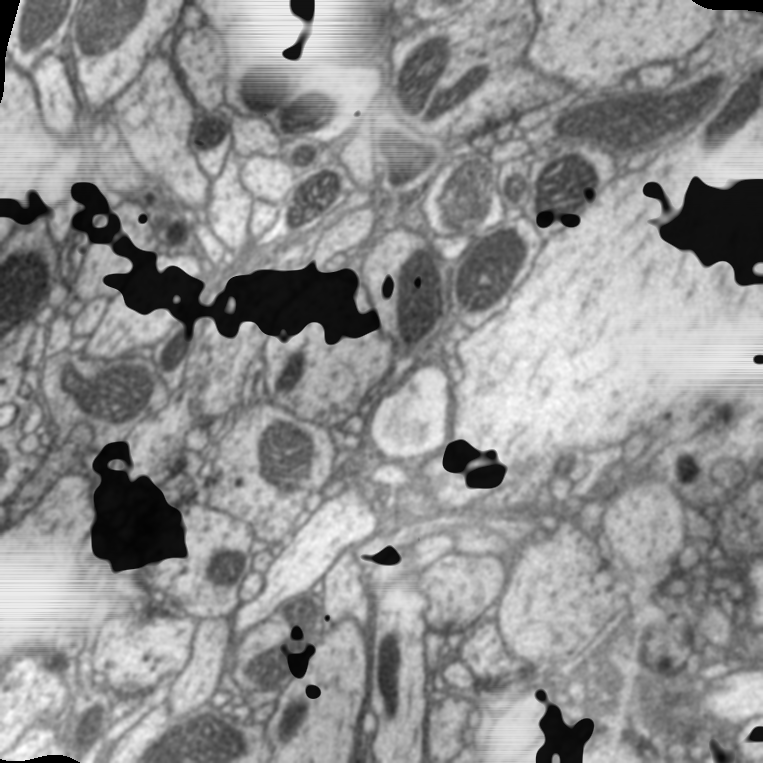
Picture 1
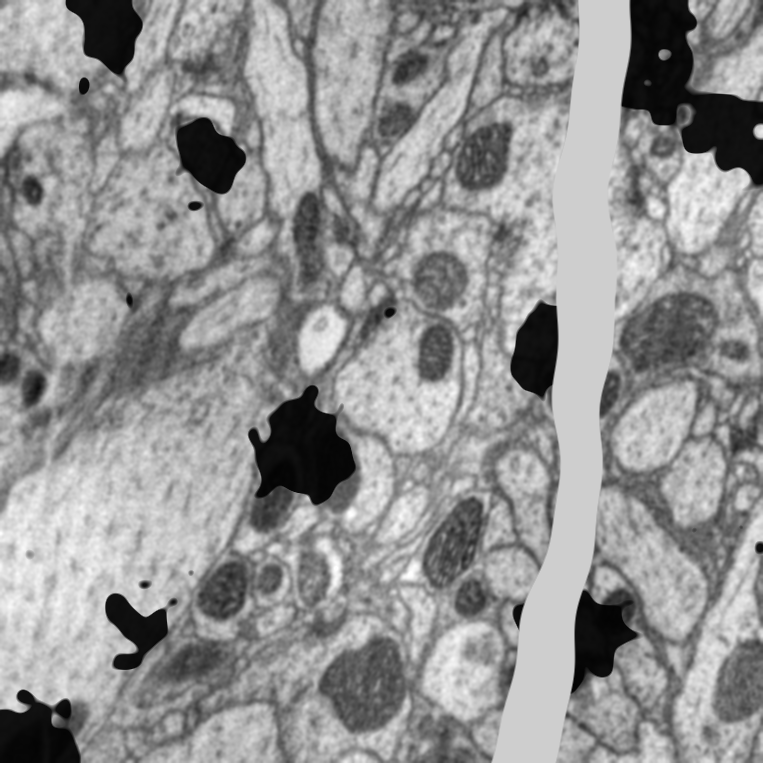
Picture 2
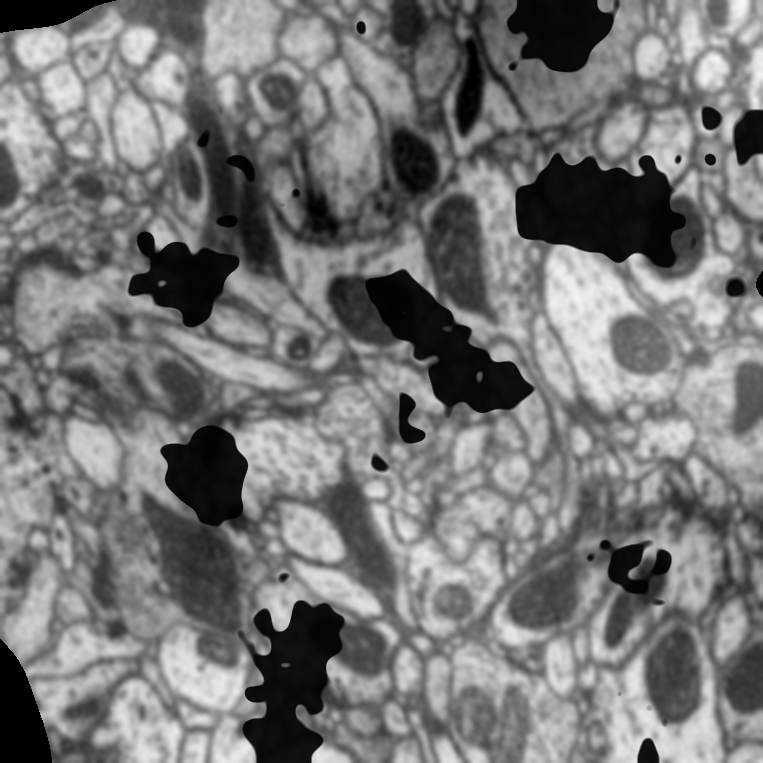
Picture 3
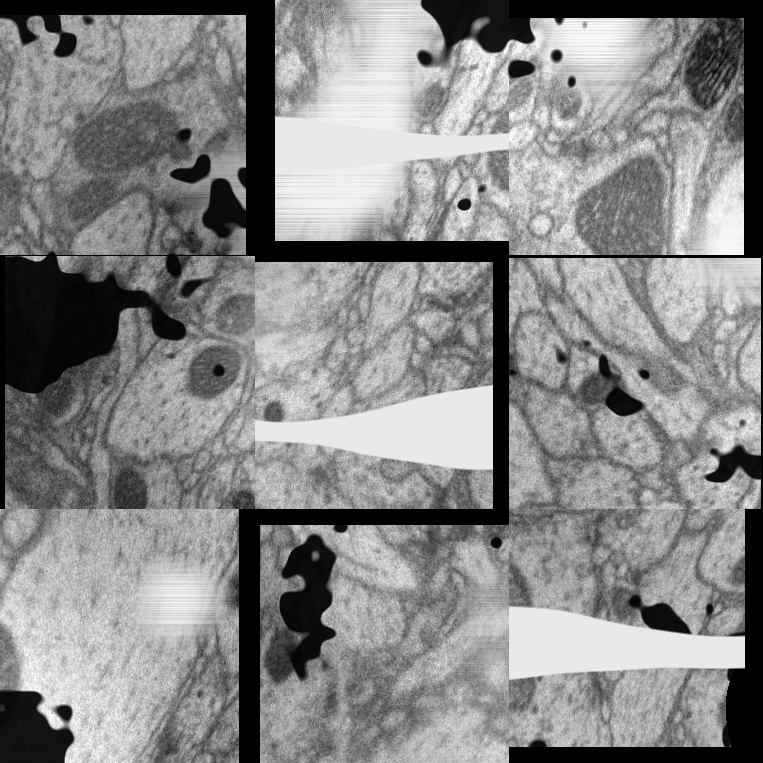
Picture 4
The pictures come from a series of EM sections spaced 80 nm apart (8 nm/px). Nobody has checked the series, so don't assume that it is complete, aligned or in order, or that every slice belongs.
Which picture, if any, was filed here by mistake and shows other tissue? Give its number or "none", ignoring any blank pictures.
3

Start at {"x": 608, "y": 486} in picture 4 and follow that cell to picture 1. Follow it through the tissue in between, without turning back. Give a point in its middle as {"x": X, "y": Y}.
{"x": 257, "y": 85}

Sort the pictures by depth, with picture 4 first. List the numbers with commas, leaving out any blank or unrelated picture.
4, 2, 1

